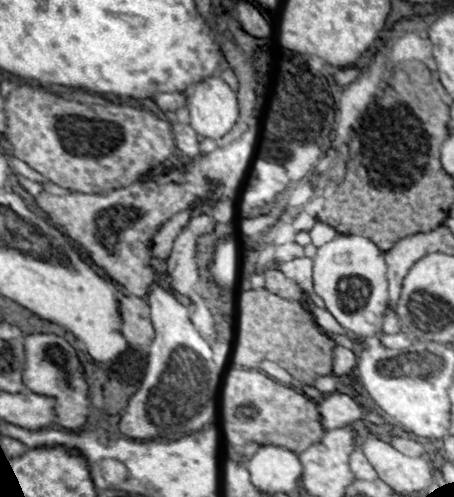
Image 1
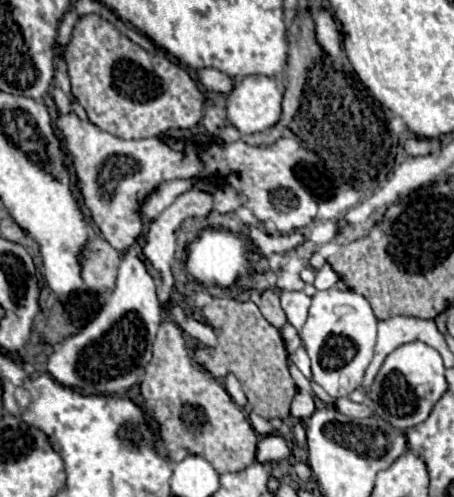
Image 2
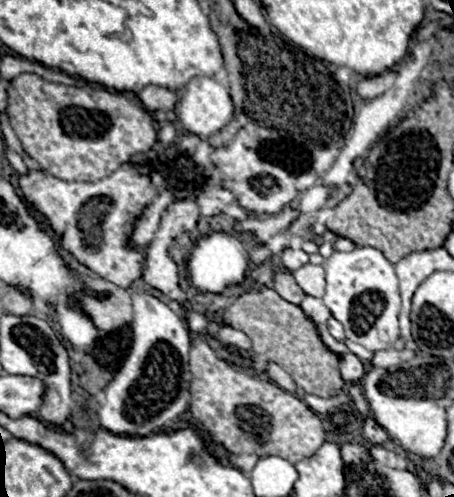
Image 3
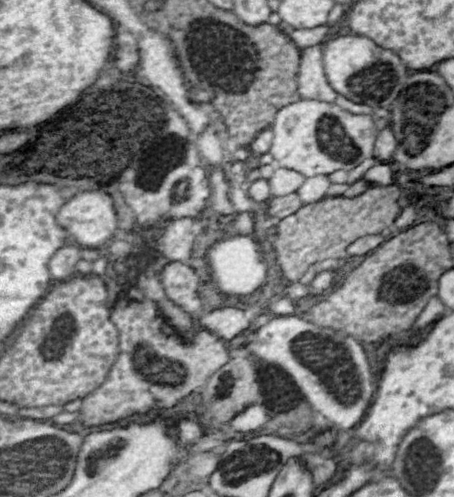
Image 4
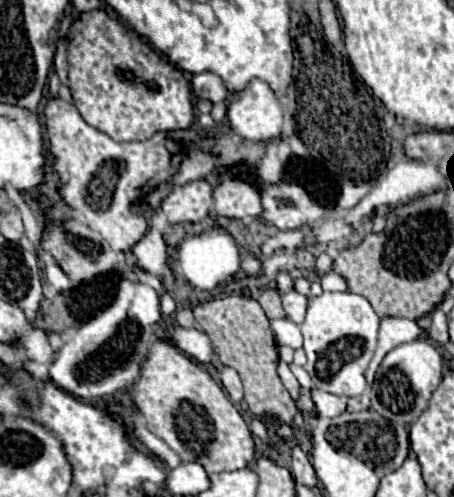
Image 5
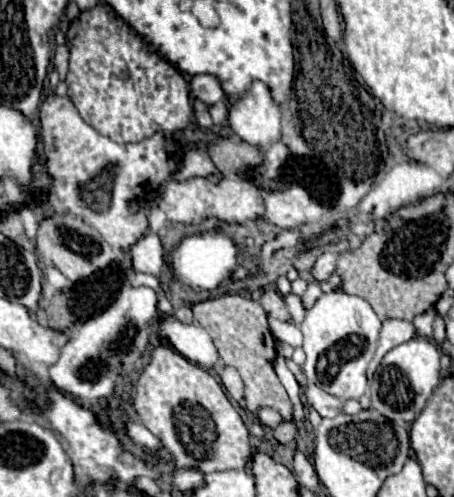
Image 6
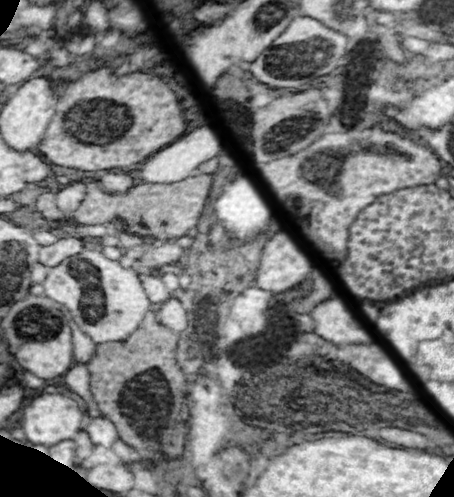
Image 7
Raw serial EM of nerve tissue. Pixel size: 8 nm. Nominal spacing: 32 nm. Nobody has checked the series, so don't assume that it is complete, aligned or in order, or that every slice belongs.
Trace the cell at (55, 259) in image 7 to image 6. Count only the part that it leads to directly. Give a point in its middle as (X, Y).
(329, 407)

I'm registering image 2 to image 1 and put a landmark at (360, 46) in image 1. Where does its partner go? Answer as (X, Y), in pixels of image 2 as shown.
(445, 128)

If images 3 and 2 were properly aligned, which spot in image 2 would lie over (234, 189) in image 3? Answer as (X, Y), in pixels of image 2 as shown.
(254, 195)

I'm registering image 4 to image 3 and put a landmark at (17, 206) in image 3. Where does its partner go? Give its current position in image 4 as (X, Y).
(113, 430)

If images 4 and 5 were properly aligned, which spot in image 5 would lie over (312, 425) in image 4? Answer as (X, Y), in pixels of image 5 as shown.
(52, 336)

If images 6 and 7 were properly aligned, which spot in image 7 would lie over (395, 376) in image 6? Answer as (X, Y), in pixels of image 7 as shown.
(45, 329)

